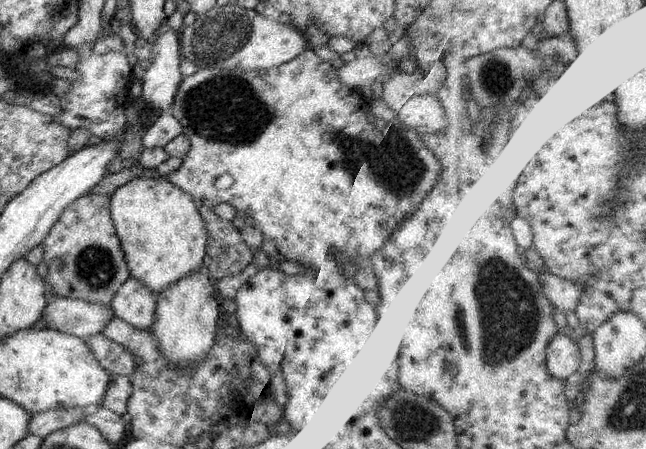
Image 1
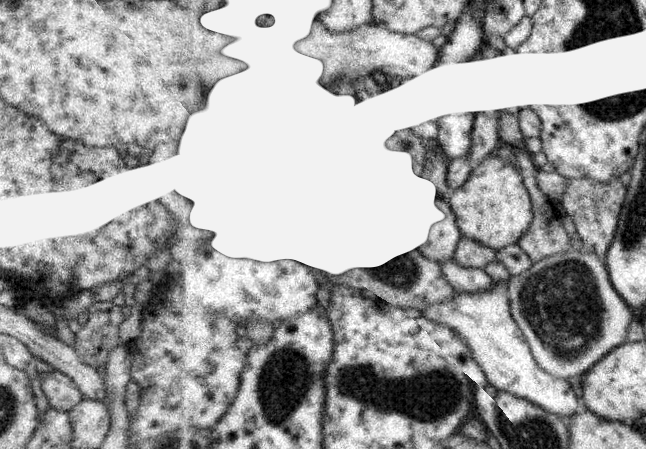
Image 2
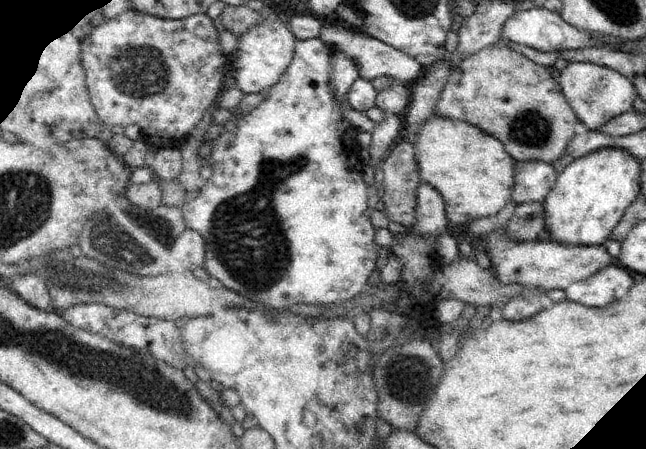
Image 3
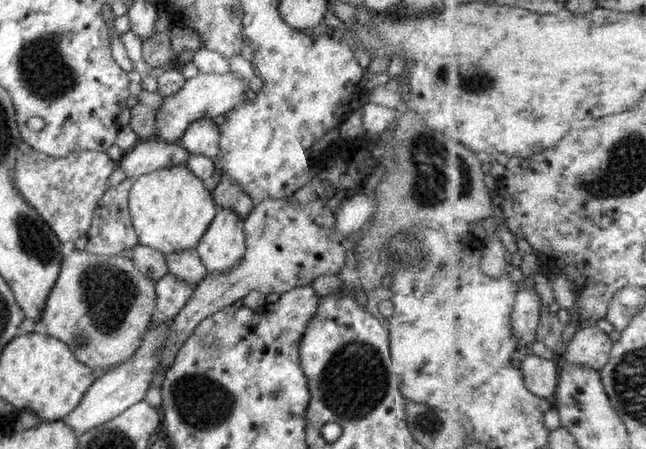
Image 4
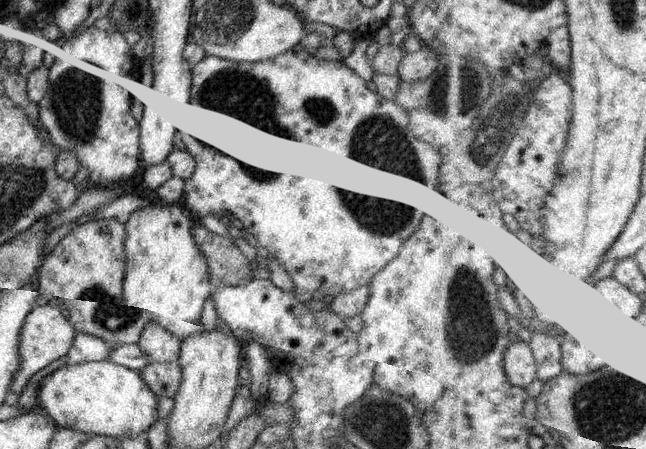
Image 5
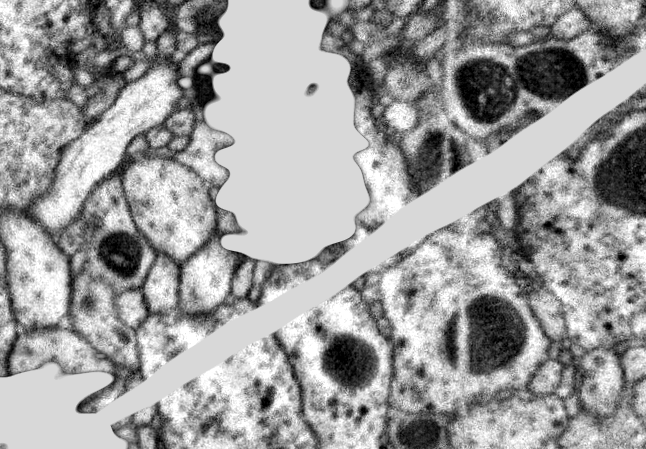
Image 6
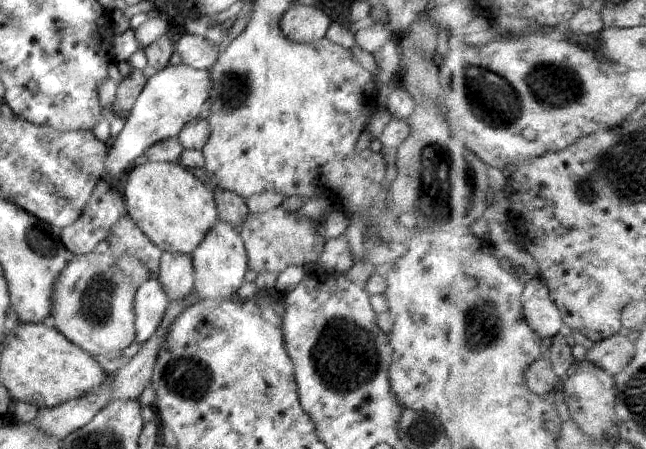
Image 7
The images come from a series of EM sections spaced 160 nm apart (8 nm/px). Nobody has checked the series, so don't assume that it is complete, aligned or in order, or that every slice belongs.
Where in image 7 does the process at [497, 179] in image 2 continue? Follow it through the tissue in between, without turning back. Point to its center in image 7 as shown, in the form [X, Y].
[174, 209]

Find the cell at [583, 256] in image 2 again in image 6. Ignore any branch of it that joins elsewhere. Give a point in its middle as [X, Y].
[91, 311]

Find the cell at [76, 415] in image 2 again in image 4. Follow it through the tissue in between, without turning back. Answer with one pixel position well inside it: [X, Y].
[542, 376]

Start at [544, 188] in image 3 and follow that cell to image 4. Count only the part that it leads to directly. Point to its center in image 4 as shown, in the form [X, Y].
[186, 265]

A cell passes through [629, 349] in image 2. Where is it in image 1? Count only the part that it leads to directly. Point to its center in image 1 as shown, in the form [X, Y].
[40, 369]

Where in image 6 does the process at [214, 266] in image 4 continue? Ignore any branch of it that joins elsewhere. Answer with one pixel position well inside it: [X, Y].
[204, 281]

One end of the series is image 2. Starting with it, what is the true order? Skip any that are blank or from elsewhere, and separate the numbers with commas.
2, 4, 7, 6, 1, 5, 3

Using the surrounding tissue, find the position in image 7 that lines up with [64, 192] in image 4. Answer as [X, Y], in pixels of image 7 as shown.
[58, 178]

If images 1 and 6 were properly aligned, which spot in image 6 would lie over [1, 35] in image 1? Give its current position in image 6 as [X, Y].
[0, 10]

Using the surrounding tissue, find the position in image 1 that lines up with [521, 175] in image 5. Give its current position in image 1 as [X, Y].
[540, 180]

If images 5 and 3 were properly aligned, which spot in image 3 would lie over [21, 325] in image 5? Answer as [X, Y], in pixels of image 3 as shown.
[592, 65]

